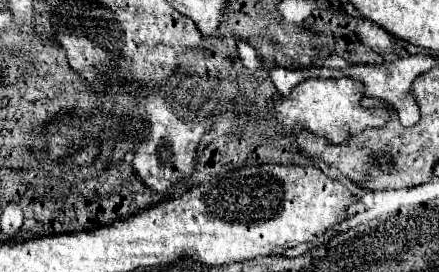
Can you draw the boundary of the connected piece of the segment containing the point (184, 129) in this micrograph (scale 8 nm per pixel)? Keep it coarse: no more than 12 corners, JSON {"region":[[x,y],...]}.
{"region":[[148,86],[150,136],[132,166],[164,194],[192,176],[206,120],[178,120]]}

